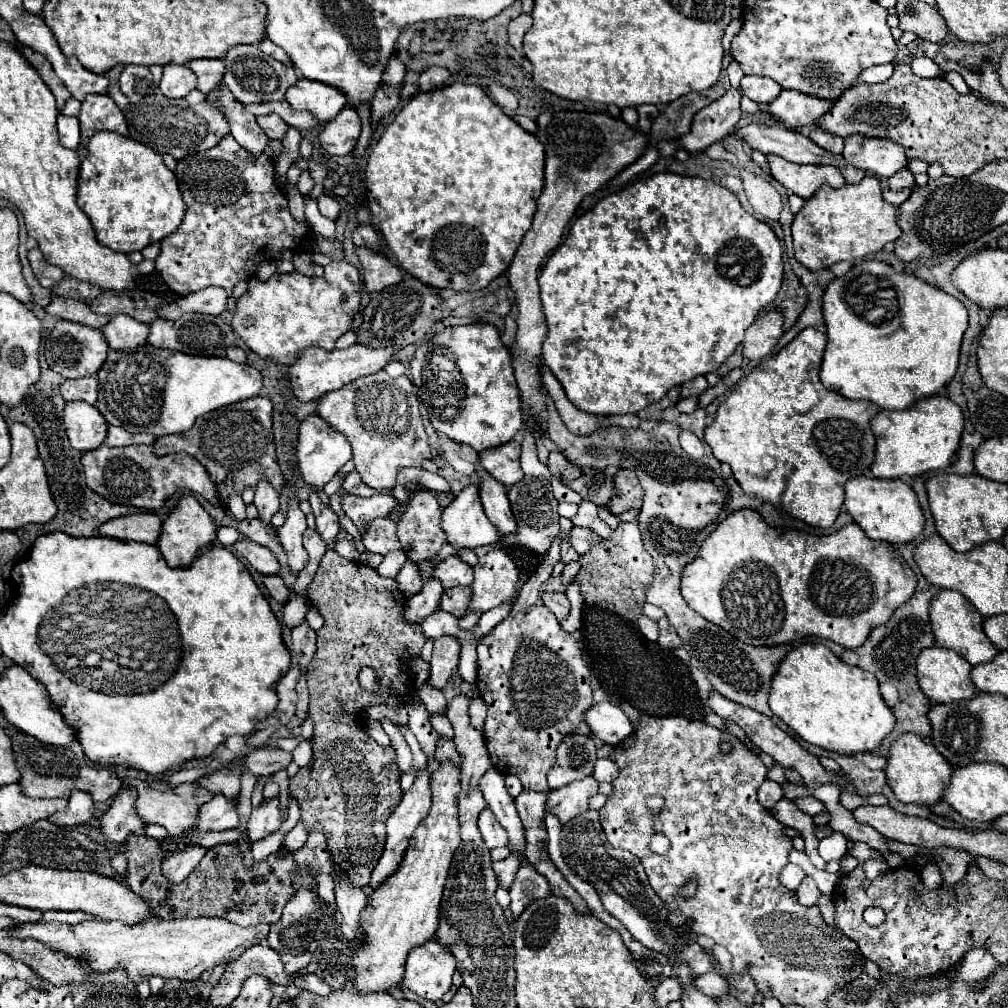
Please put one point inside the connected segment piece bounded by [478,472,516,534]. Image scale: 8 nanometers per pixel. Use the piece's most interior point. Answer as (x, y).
(493, 496)

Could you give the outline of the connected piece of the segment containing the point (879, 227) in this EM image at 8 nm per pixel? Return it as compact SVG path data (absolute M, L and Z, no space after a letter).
M866 176L862 182L846 184L842 188L822 186L812 198L806 200L804 208L792 222L796 260L808 270L822 270L840 260L854 262L866 258L880 252L886 244L900 236L896 220L898 208L884 202L876 176Z

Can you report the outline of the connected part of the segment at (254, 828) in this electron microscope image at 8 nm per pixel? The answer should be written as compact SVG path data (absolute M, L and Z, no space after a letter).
M264 798L258 808L252 810L248 818L248 834L250 840L266 838L268 834L276 832L282 826L284 818L280 812L280 800L278 798Z

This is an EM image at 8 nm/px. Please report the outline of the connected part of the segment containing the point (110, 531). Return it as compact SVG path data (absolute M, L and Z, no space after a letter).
M146 512L108 520L98 528L102 536L116 538L116 540L134 540L144 544L154 544L158 540L160 530L162 530L160 516L146 514Z

